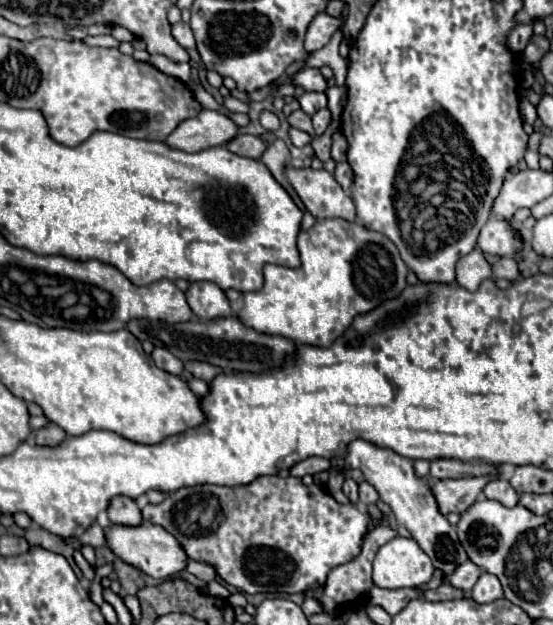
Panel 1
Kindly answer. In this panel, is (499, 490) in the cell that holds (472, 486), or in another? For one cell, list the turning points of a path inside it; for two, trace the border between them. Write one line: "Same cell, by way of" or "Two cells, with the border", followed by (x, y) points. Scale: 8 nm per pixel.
Two cells, with the border (482, 497), (482, 492), (485, 488), (485, 485), (487, 485), (487, 483), (489, 483), (491, 479), (496, 479), (497, 476)

